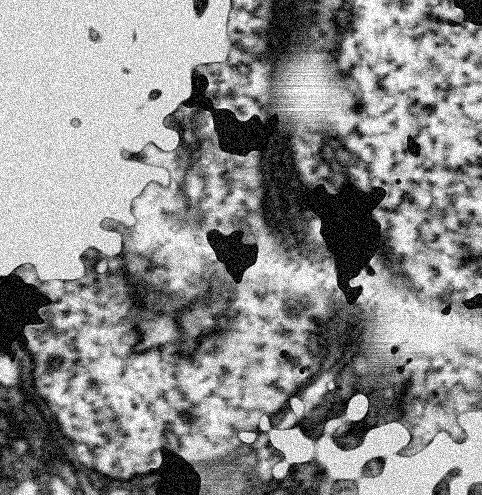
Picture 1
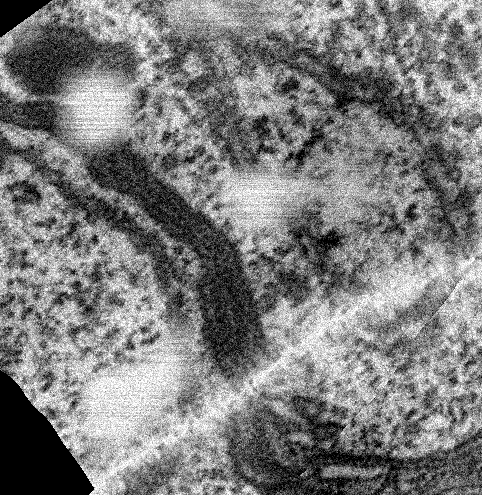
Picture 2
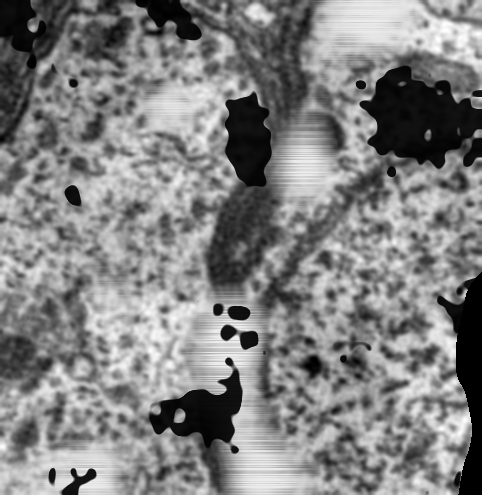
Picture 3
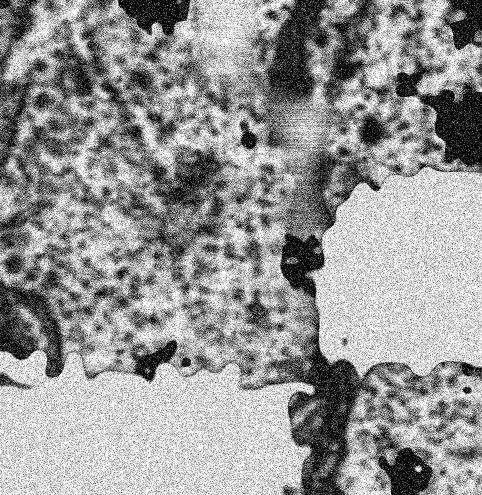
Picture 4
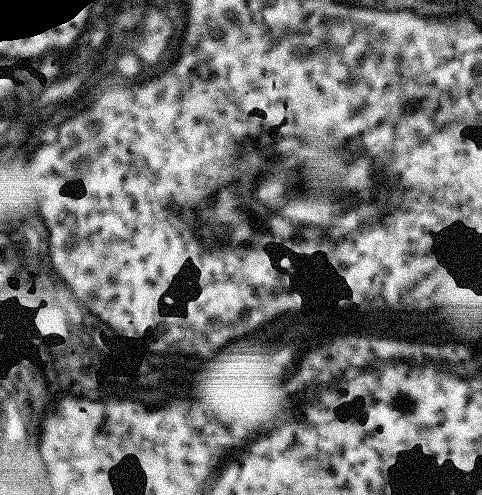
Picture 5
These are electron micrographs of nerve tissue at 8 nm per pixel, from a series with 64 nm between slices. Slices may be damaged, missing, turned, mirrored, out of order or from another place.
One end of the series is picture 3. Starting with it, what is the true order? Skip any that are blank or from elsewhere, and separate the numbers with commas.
3, 4, 5, 1, 2

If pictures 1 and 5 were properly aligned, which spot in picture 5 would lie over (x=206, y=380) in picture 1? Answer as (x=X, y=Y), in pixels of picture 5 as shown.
(x=125, y=248)

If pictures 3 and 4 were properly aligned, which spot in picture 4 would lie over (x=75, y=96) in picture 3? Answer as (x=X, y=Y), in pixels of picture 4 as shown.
(x=115, y=349)

